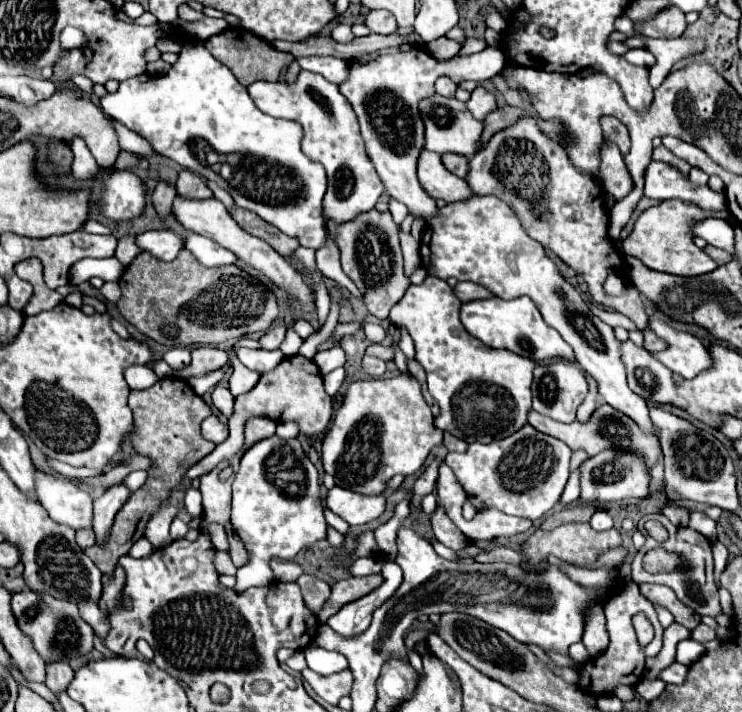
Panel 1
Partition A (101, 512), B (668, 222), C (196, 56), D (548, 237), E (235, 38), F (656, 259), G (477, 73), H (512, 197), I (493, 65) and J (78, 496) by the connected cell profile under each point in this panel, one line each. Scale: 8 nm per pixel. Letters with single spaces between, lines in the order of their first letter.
A
B F
C
D H
E
G I
J

